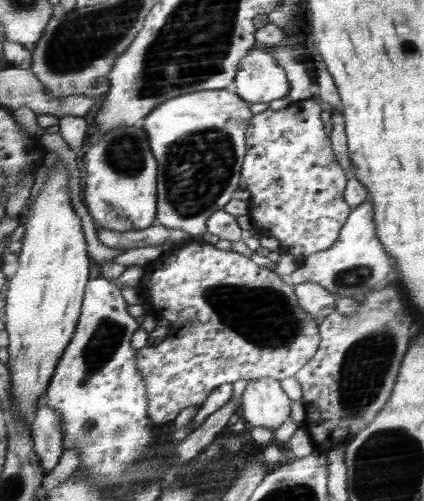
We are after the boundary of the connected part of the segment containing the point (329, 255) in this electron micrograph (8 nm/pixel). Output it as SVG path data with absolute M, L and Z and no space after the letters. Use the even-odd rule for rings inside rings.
M366 199L354 207L354 212L349 215L345 226L341 229L337 243L328 250L308 256L304 266L296 268L288 278L295 285L306 280L314 281L324 286L338 299L346 297L360 302L366 293L381 286L394 275L394 266L396 266L396 259L386 251L384 244L378 239L374 204L370 199Z

